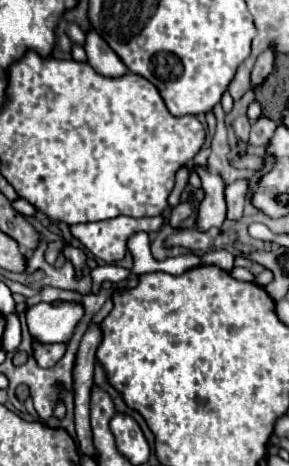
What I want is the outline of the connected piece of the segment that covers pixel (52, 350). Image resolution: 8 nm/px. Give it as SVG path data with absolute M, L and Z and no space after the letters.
M32 340L32 350L34 350L34 360L40 368L52 368L66 352L66 342L62 344L42 344Z

